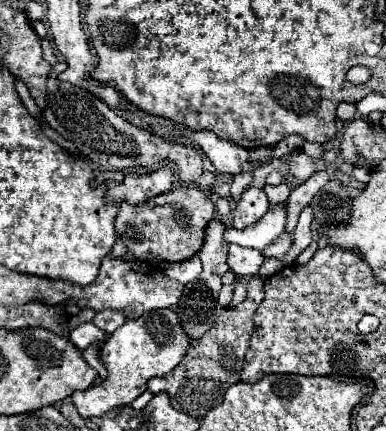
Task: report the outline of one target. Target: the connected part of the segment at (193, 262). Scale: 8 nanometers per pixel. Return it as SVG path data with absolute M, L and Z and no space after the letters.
M194 255L190 259L182 261L182 263L164 263L162 265L162 271L166 273L168 279L174 279L174 281L186 285L186 283L194 281L200 275L202 261L198 259L198 255Z

